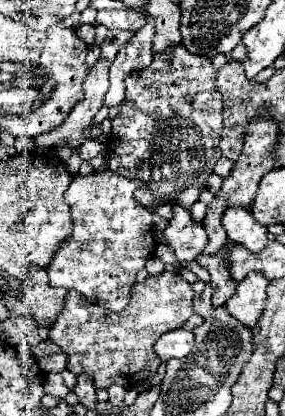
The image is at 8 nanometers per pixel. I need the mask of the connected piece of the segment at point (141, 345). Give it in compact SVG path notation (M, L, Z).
M165 271L155 277L147 277L143 283L135 283L131 291L131 301L121 313L109 313L109 309L103 309L95 303L85 301L77 291L69 291L65 299L65 307L55 319L55 323L49 329L49 339L55 341L63 353L67 353L67 369L75 375L87 373L95 387L111 387L111 385L123 385L133 387L151 375L157 373L159 359L153 349L153 343L167 331L183 327L183 323L193 315L193 289L187 281L183 281L179 275Z

